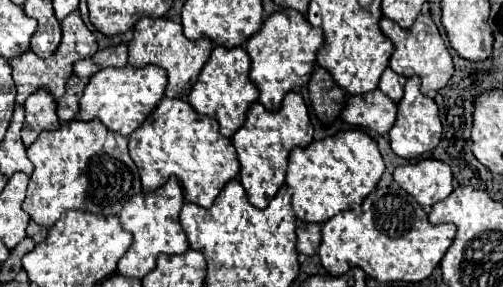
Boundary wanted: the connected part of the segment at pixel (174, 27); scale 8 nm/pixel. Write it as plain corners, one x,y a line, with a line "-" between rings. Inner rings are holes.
143,16
133,26
133,40
129,42
129,64
135,68
143,68
147,64
165,68
167,76
169,76
167,98
187,98
187,94
193,88
197,74
201,72
203,64
207,62
211,50
213,50
213,42
209,38
189,40
189,38
185,38
181,24
177,24
169,18

